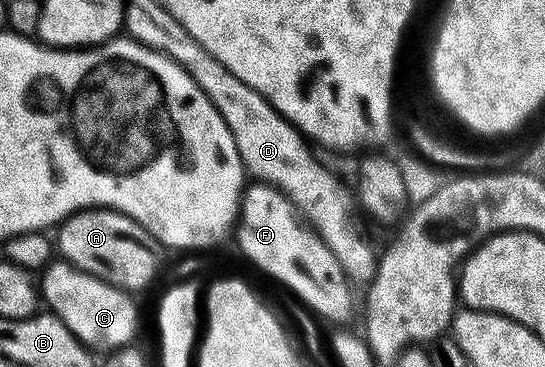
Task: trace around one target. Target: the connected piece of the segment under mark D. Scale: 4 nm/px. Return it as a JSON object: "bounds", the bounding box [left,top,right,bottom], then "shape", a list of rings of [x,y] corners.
{"bounds":[179,41,378,282],"shape":[[[197,41],[179,65],[198,83],[230,127],[245,170],[251,176],[253,173],[257,182],[272,185],[292,200],[292,204],[324,240],[326,247],[330,247],[330,251],[340,260],[345,274],[353,282],[371,282],[376,275],[378,253],[377,250],[372,250],[371,243],[364,238],[364,233],[360,230],[360,221],[356,218],[357,202],[350,189],[348,191],[312,154],[313,146],[302,132],[291,121],[281,116],[262,94],[242,83]]]}

